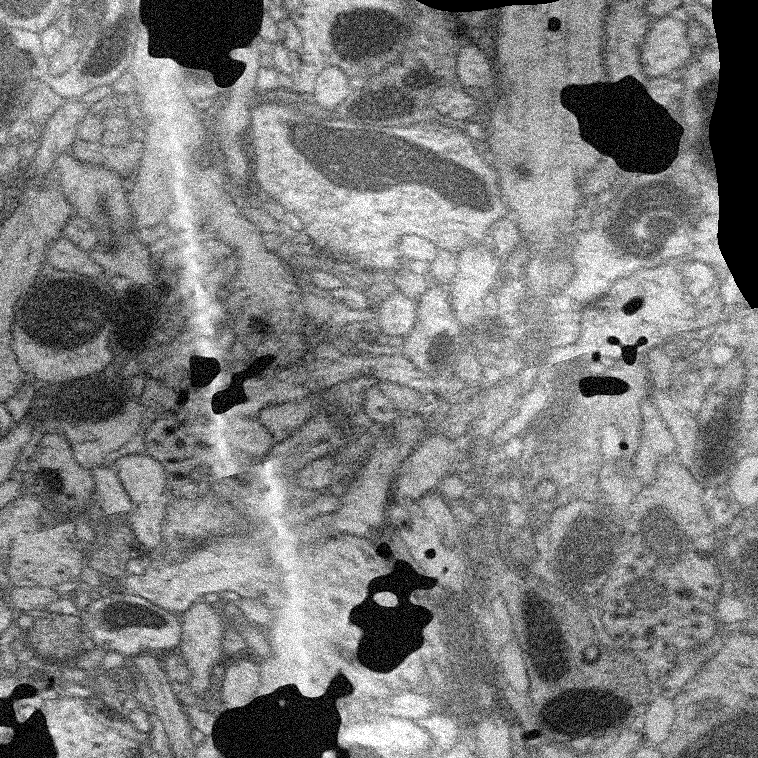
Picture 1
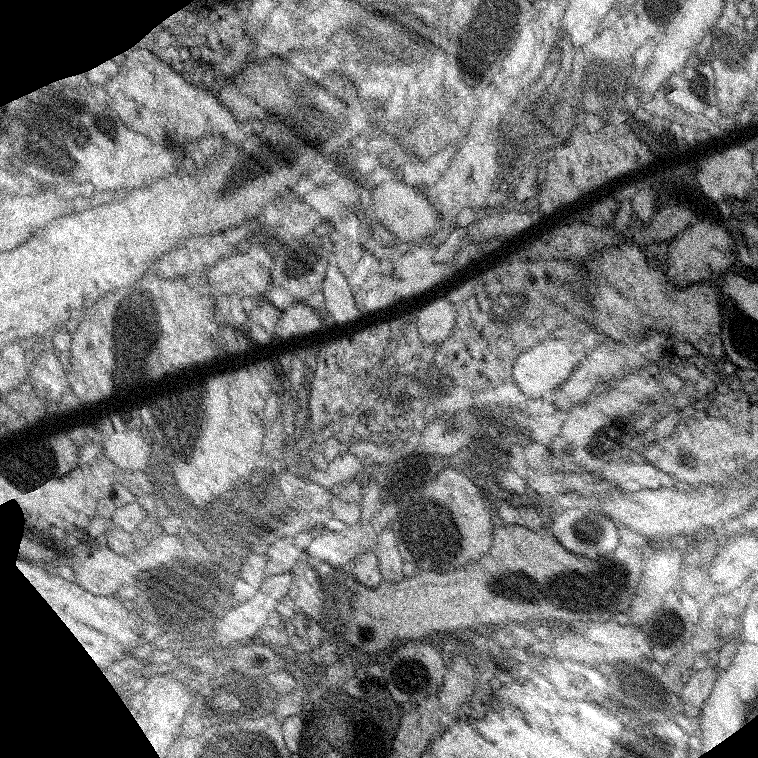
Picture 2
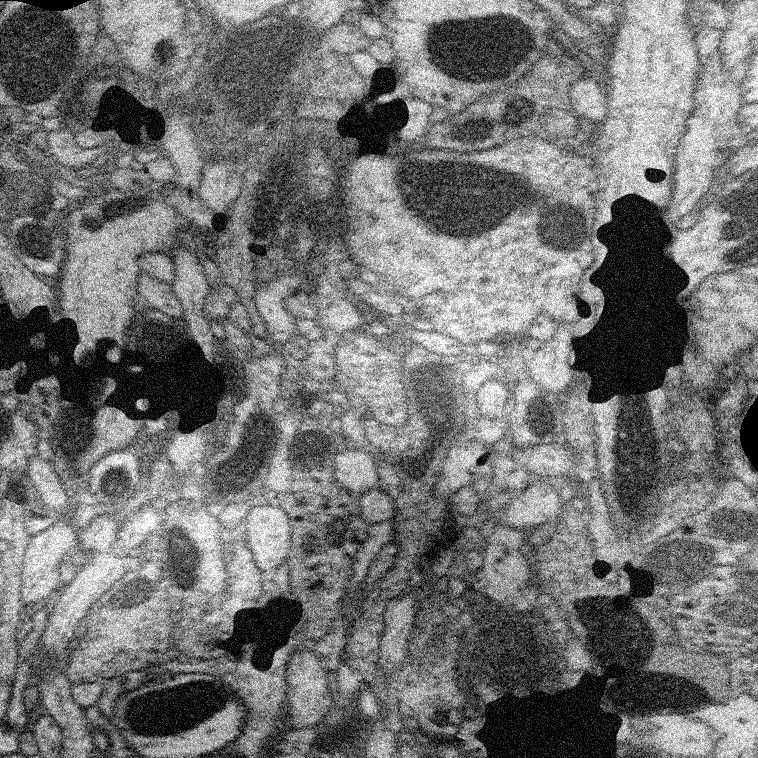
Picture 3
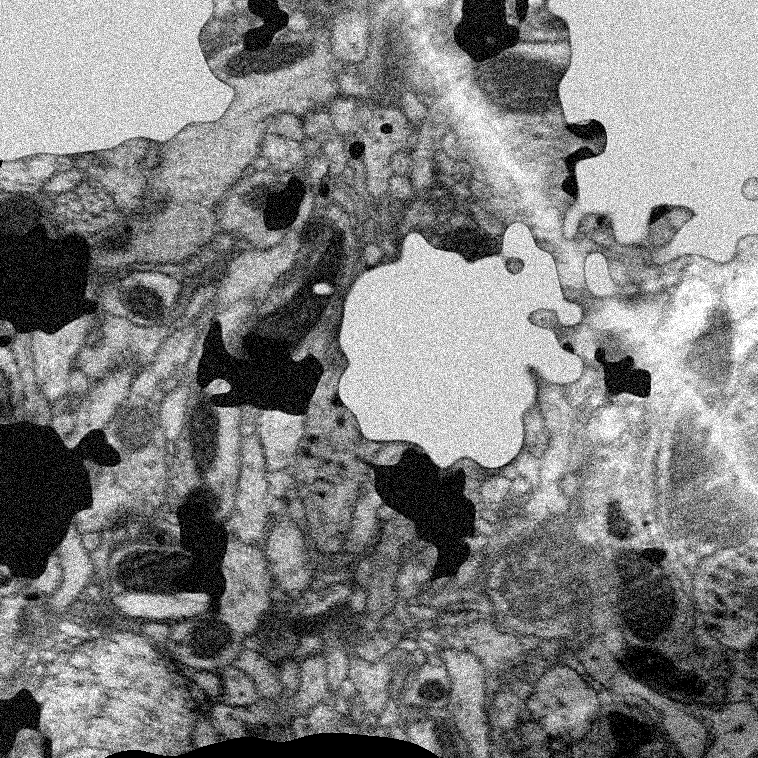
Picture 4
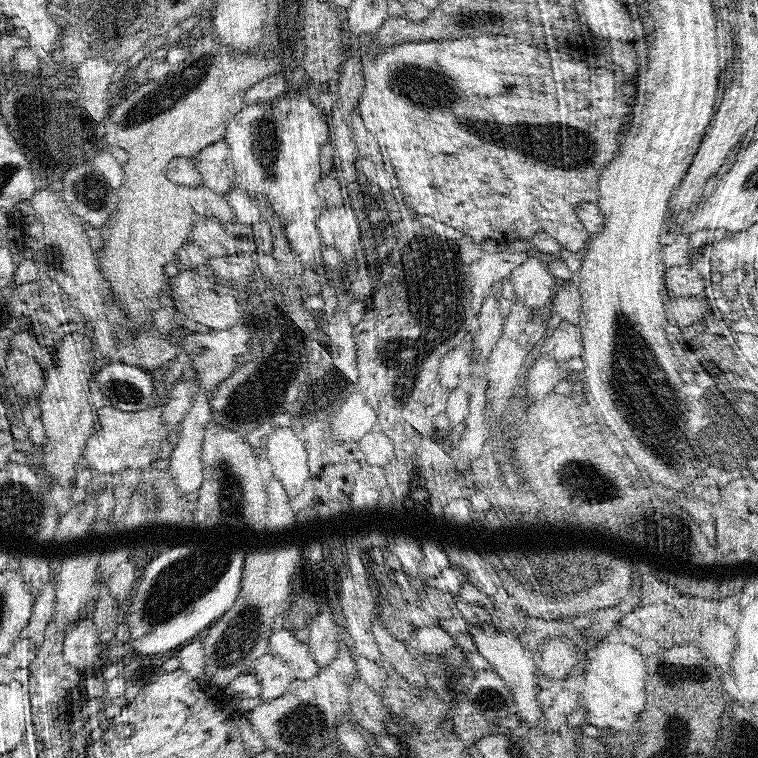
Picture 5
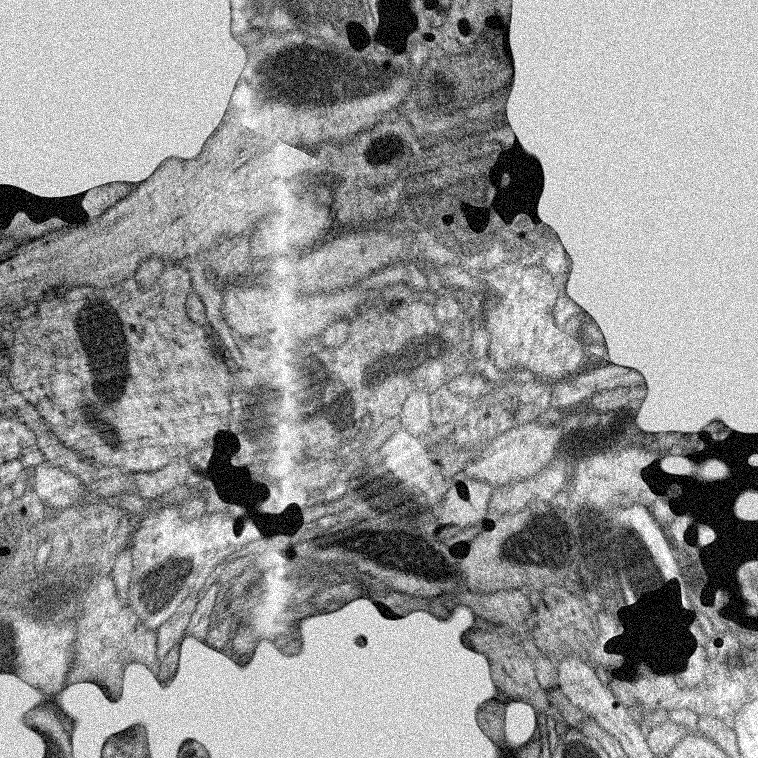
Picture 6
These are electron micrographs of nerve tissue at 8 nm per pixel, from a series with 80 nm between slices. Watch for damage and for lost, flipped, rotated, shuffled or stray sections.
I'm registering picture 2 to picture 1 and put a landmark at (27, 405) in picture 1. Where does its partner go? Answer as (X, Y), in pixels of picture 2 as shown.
(529, 505)

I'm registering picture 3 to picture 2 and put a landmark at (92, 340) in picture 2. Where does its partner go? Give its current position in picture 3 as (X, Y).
(571, 176)

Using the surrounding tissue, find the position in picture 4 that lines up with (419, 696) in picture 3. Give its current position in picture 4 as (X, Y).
(444, 595)

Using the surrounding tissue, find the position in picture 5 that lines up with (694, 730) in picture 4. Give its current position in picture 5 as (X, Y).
(719, 631)

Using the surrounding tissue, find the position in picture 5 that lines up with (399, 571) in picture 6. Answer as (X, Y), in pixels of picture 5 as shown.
(236, 393)

